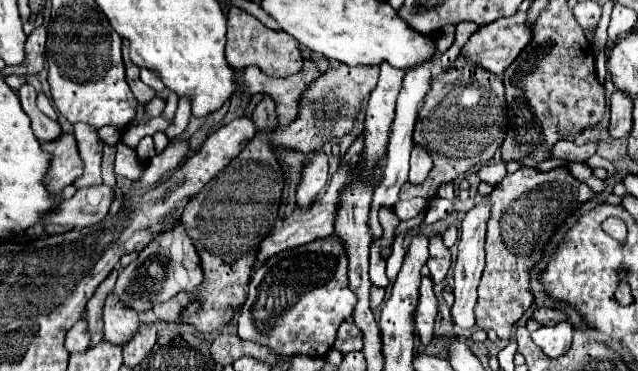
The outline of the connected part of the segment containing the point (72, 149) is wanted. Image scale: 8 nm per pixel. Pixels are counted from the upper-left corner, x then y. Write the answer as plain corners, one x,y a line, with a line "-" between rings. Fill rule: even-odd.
61,134
53,142
41,144
45,152
53,154
51,168
47,174
47,188
53,194
61,194
65,186
73,184
83,174
83,162
77,152
77,142
73,134

